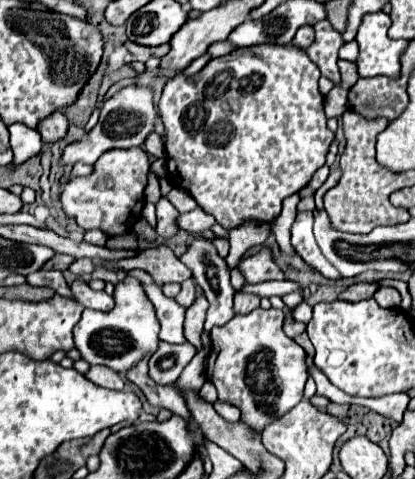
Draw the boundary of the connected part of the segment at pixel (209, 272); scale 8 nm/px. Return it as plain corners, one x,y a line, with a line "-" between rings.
197,238
193,240
193,244
189,246
189,250
181,256
181,262
193,272
195,282
203,288
207,300
209,300
209,310
207,310
207,320
205,320
205,332
211,332
211,328
215,326
223,326
227,324
235,312
233,312
233,288
229,284
229,270
227,264
221,256
217,256
217,250
213,248
213,244
205,238

